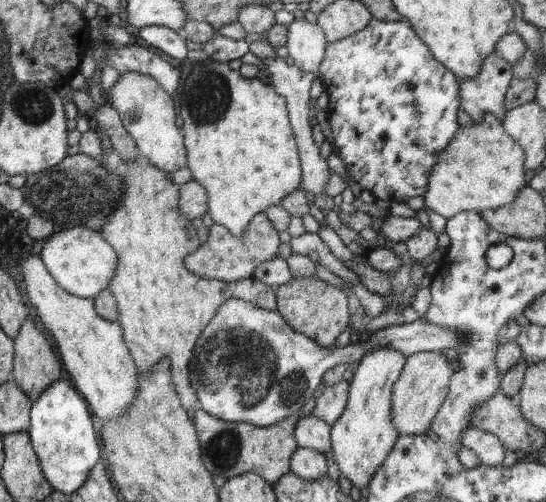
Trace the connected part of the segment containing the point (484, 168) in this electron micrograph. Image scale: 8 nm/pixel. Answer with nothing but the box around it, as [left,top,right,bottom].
[423,113,529,219]

